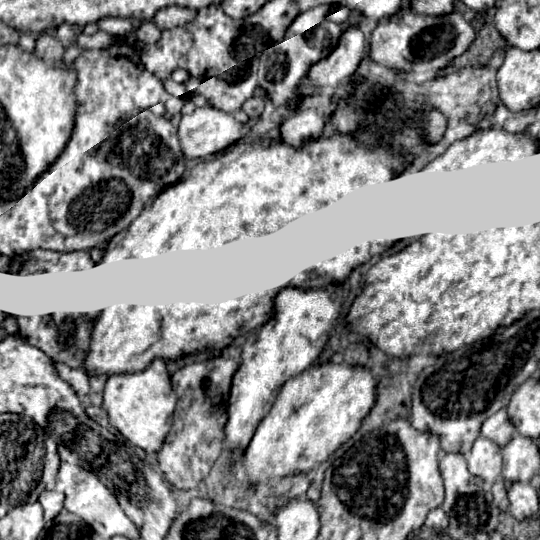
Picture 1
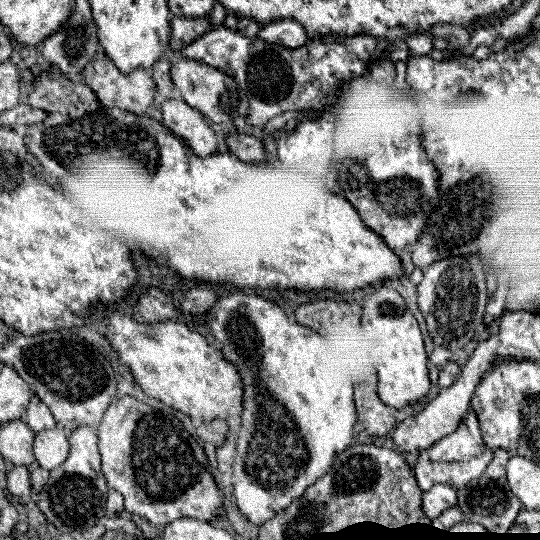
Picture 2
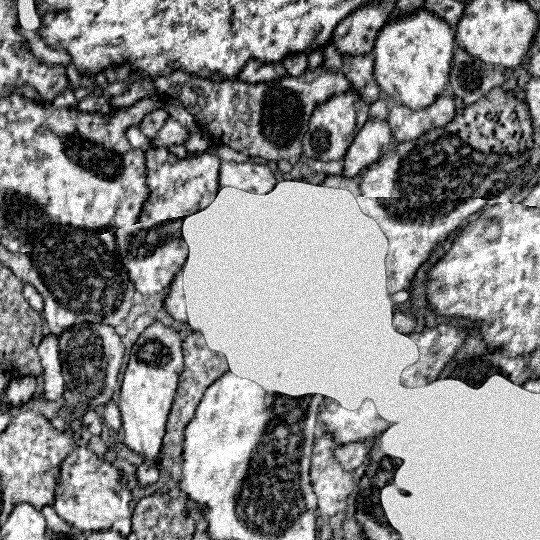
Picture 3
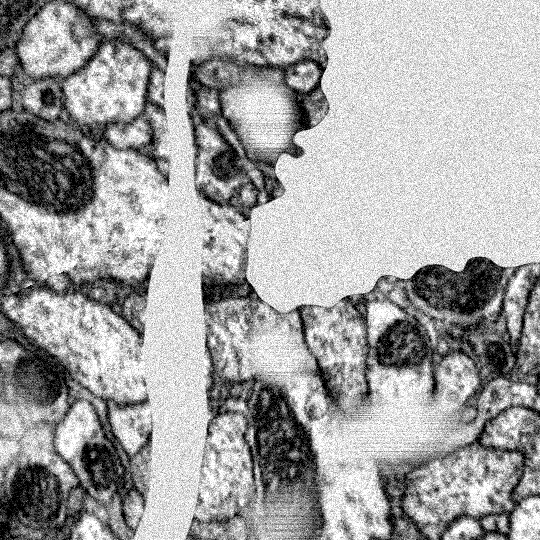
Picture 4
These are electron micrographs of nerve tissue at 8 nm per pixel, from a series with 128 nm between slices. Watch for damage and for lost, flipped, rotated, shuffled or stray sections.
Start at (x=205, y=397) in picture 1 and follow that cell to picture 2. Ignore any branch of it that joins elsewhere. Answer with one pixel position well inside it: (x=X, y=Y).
(x=340, y=321)

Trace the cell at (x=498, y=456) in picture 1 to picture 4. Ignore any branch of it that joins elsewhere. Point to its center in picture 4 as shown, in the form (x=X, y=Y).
(x=1, y=451)

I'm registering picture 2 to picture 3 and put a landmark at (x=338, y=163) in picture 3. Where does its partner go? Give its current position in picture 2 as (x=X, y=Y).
(x=213, y=130)

